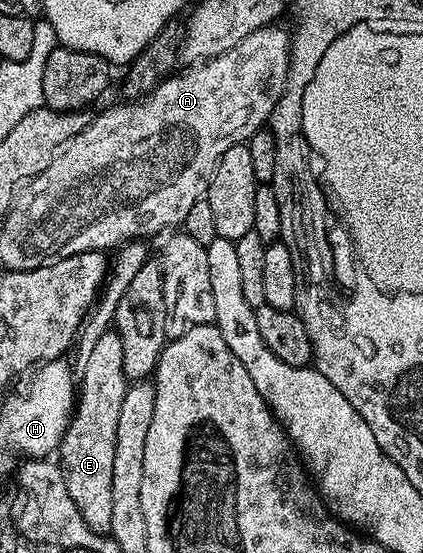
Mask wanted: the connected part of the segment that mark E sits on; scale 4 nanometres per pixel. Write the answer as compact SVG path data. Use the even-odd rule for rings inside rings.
M106 331L81 366L82 383L80 379L76 387L74 413L70 416L56 459L61 464L68 494L84 517L84 524L100 535L109 535L112 529L112 457L116 454L116 421L120 417L120 401L124 401L128 386L118 332Z

